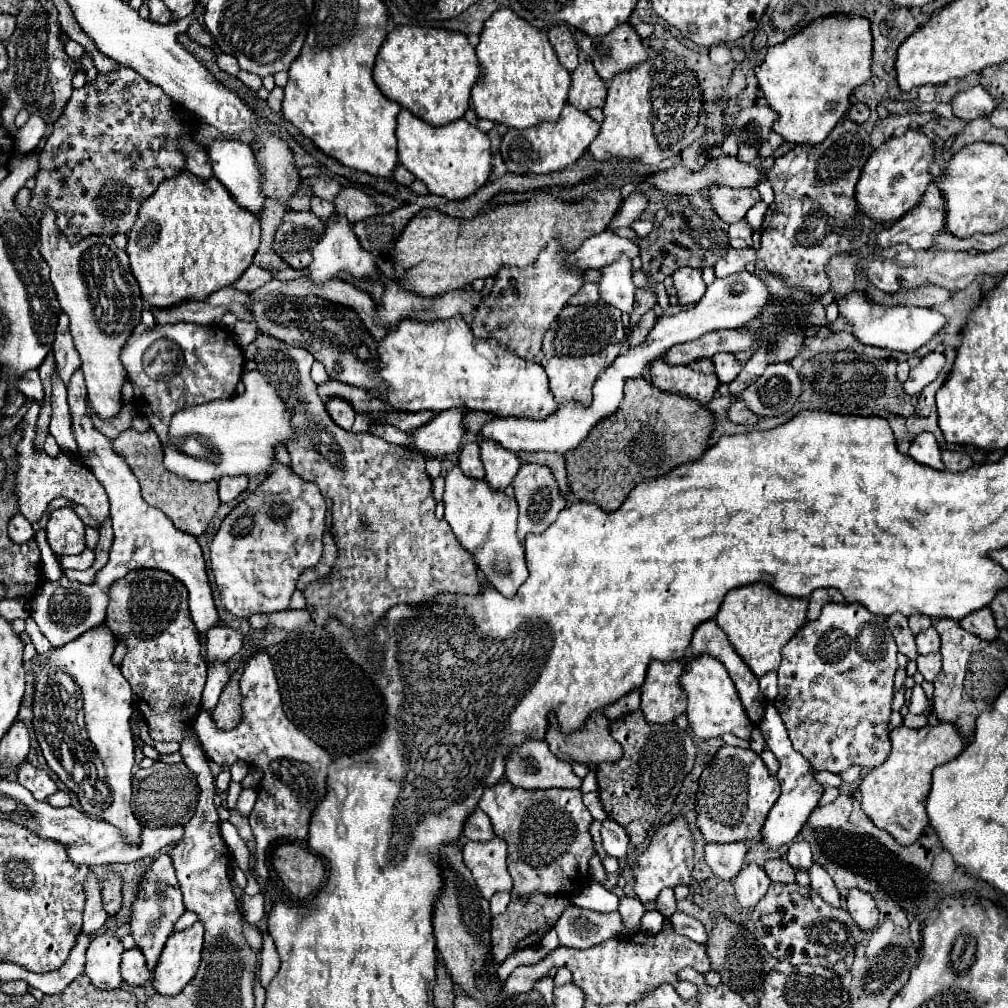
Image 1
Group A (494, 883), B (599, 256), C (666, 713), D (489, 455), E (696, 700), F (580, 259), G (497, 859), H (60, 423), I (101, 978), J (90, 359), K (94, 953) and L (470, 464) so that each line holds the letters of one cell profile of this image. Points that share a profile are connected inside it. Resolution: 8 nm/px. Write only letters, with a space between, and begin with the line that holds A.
A G
B F
C
D
E
H
I K
J
L

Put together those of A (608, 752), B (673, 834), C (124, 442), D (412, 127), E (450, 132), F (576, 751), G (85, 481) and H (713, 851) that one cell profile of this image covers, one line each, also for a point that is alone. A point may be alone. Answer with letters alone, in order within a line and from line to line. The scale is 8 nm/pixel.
A F
B
C
D E
G
H

